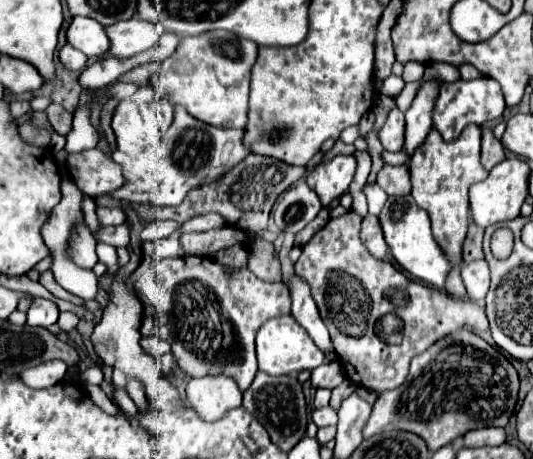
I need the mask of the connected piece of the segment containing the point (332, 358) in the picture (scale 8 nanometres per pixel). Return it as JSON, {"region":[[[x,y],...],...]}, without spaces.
{"region":[[[297,276],[291,278],[291,298],[293,298],[291,316],[307,330],[307,334],[315,340],[319,350],[329,358],[329,362],[337,362],[337,352],[329,338],[327,326],[323,324],[317,312],[317,306],[309,294],[307,284],[303,284],[303,280],[299,280]]]}

